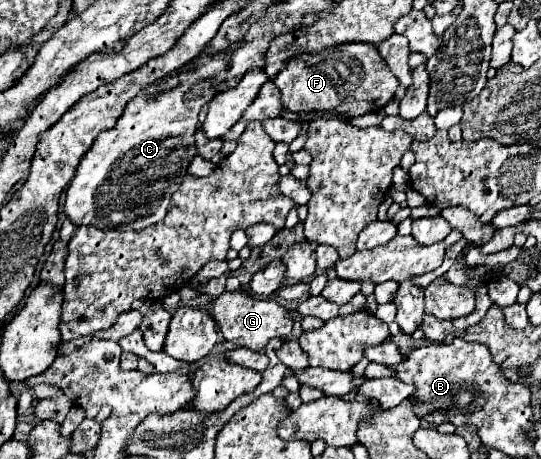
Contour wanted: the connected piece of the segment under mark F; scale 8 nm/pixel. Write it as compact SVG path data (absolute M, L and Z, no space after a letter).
M341 43L319 53L299 53L271 81L281 91L281 103L293 113L337 111L347 119L383 109L399 85L373 43Z

